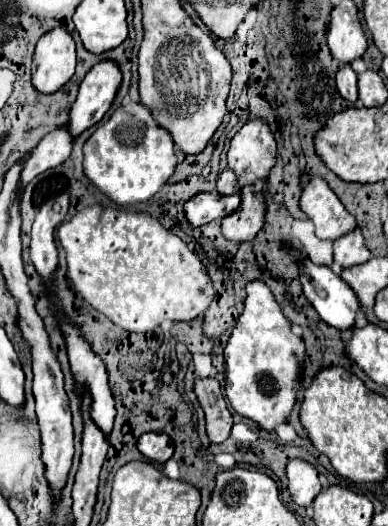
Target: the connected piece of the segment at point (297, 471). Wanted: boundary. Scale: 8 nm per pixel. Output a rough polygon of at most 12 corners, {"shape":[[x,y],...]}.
{"shape":[[304,459],[286,465],[288,491],[302,507],[322,489],[316,469]]}

